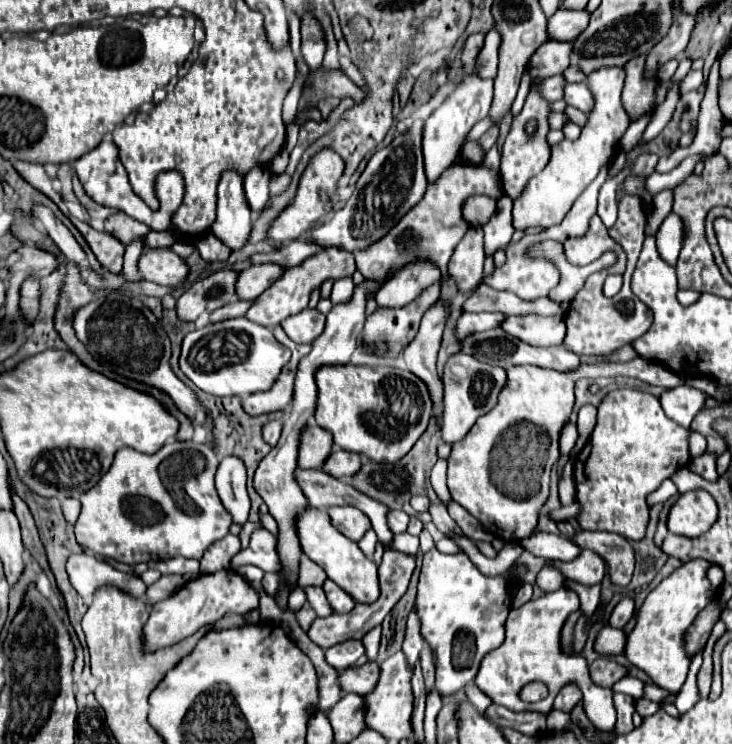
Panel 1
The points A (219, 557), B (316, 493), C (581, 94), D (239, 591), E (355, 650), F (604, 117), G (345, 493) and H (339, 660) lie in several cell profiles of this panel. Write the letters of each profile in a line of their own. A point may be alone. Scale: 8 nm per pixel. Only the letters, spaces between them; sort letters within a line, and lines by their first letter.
A
B G
C
D
E H
F

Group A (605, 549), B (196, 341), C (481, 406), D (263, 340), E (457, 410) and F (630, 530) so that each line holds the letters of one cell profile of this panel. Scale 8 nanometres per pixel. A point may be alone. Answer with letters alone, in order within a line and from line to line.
A
B D
C E
F

